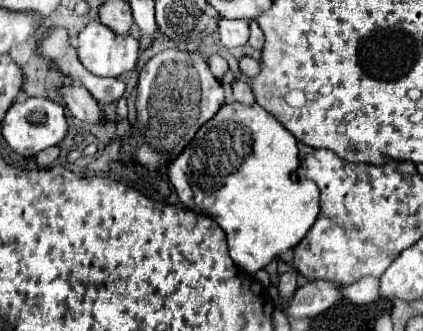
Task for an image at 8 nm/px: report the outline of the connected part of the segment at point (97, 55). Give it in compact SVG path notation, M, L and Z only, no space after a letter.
M89 22L79 32L77 54L95 76L121 76L137 64L139 42L133 36L117 36L101 22Z

